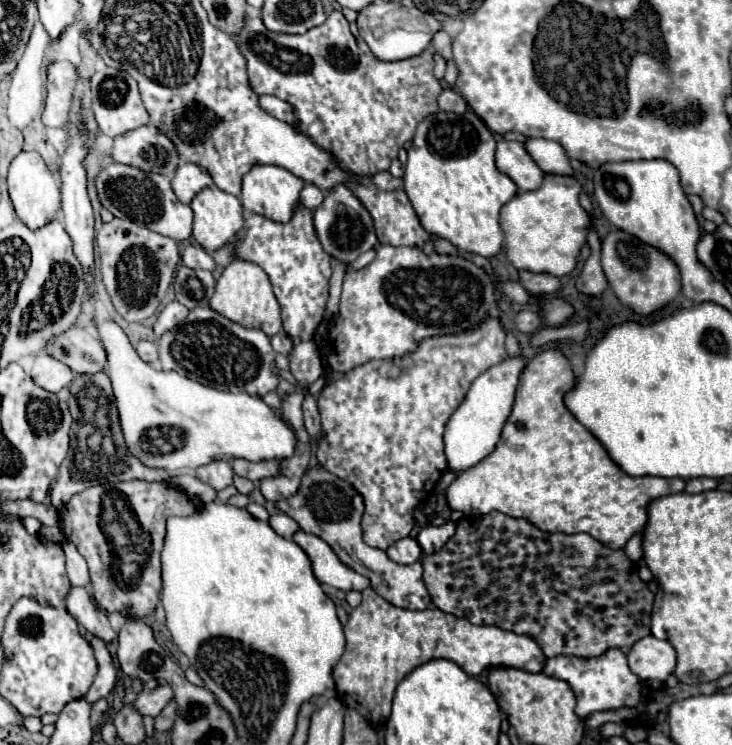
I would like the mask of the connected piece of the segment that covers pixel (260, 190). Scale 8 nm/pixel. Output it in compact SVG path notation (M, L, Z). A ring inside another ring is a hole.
M256 164L242 180L242 206L250 212L260 212L262 216L268 216L272 220L290 220L292 218L292 208L296 208L300 190L304 188L305 182L302 178L294 176L282 166L272 166L272 164Z

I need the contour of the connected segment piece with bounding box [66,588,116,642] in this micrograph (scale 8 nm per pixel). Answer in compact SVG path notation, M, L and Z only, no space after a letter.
M70 588L66 596L66 610L76 618L78 624L104 642L112 642L116 638L116 630L112 630L106 614L94 604L86 588Z

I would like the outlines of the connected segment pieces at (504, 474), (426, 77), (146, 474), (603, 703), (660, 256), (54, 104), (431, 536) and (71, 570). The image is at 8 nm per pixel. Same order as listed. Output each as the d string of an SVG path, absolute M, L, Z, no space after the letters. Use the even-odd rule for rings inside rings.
M546 350L526 364L516 390L514 408L502 428L502 436L496 450L474 468L458 474L446 488L446 502L452 510L458 510L466 516L480 516L496 510L512 518L524 518L544 532L586 532L604 546L618 550L624 548L626 542L644 528L648 518L646 506L650 500L684 490L686 482L682 478L634 478L622 472L612 462L604 446L568 412L568 408L564 408L564 392L568 392L572 384L576 384L572 366L556 350Z
M334 10L322 26L308 30L300 38L292 38L292 34L282 34L278 38L276 32L270 32L264 26L262 18L246 16L244 26L236 32L236 36L238 48L246 58L250 88L256 94L272 94L286 100L294 110L298 132L308 136L324 152L332 154L338 160L338 166L356 176L372 176L388 170L390 162L398 158L398 150L404 142L412 140L418 122L438 110L436 100L442 86L432 72L432 50L424 50L420 56L400 62L380 62L366 46L356 44L342 12Z
M106 372L96 374L76 374L68 386L70 400L68 408L72 414L70 428L70 452L60 466L60 472L50 486L50 500L54 508L62 508L74 494L96 486L96 484L118 484L122 480L152 480L152 482L168 482L170 474L160 468L144 466L124 444L120 416L116 410L110 378Z
M610 648L608 652L596 656L596 658L576 658L576 656L556 656L552 660L546 660L546 666L542 668L542 672L550 678L556 680L564 680L578 704L576 704L576 714L580 718L586 718L592 712L600 712L600 710L616 710L622 708L626 704L638 704L640 700L640 678L636 674L632 674L632 670L628 668L626 656L620 648Z
M612 230L602 240L602 268L620 302L628 304L642 316L648 316L650 312L666 306L670 300L676 298L682 286L680 270L668 254L650 244L644 244L642 240L622 230Z
M52 62L48 66L48 82L46 82L48 98L42 114L42 122L46 126L62 128L62 122L68 120L76 82L78 72L70 62Z
M446 522L444 526L426 526L416 536L416 542L420 544L424 554L432 554L432 552L438 552L454 536L454 532L456 528L452 522Z
M68 540L62 542L62 548L66 552L66 568L68 568L68 578L72 586L88 586L90 576L88 576L88 566L86 560L80 556L76 546Z

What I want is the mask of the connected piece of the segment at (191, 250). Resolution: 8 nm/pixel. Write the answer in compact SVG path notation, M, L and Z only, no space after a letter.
M188 244L184 248L182 262L188 268L202 268L202 270L214 270L216 268L214 258L202 246L196 246L196 244Z

